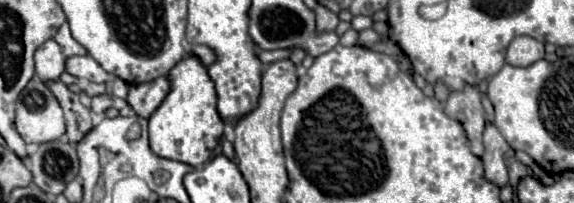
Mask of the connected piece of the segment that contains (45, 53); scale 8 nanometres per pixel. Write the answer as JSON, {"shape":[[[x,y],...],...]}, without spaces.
{"shape":[[[47,40],[43,46],[37,48],[35,72],[43,82],[59,80],[59,76],[65,72],[65,56],[61,54],[61,48],[55,40]]]}

